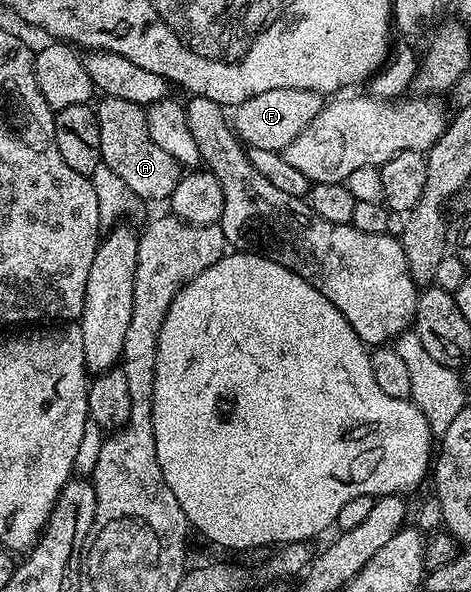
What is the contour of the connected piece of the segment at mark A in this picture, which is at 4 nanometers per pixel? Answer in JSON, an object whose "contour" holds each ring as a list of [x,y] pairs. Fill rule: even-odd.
{"contour":[[[105,96],[101,101],[103,103],[97,104],[96,110],[98,112],[98,124],[100,125],[102,162],[106,163],[121,180],[126,182],[132,193],[137,195],[142,201],[147,201],[147,199],[169,200],[170,194],[176,189],[176,185],[182,179],[184,168],[182,164],[176,161],[176,157],[171,157],[168,153],[164,153],[164,149],[160,149],[160,145],[156,145],[156,141],[152,141],[152,137],[148,133],[148,125],[146,124],[146,107],[112,96]]]}

